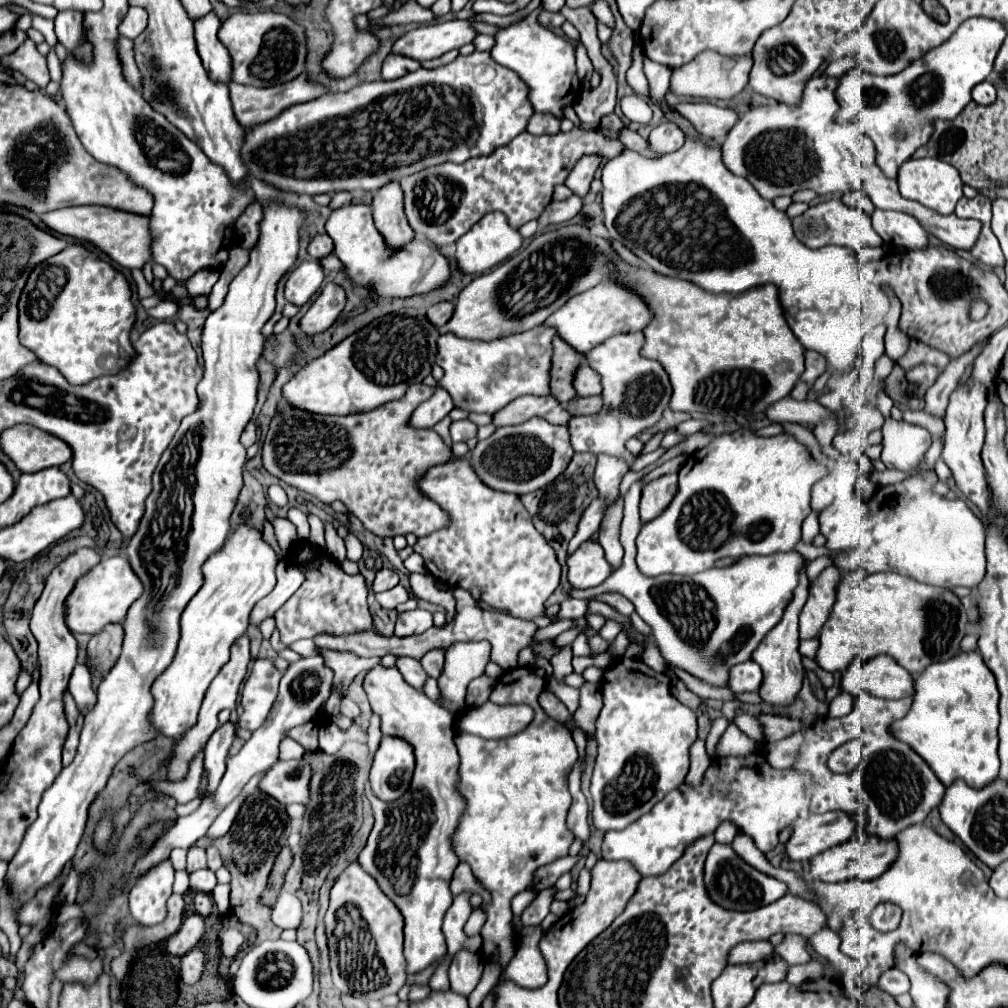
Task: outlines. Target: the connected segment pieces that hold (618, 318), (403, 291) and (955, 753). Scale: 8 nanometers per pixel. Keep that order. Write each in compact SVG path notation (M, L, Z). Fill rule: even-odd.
M610 280L610 282L600 282L596 288L582 292L580 296L572 296L572 300L568 300L554 314L550 314L548 320L544 320L544 326L554 328L556 334L574 352L586 354L596 344L602 344L604 340L608 340L610 336L642 330L650 318L652 314L648 312L646 304L634 292L628 292L628 288Z
M346 204L346 206L340 206L338 210L334 210L330 214L330 218L326 222L326 232L334 240L334 254L344 264L346 276L356 286L372 290L378 298L412 298L412 296L428 294L432 290L442 288L450 280L450 276L452 276L448 258L440 252L440 248L436 244L434 244L434 252L432 252L432 242L428 242L428 240L414 238L400 250L388 250L388 244L384 240L384 236L374 226L372 210L370 210L368 204Z
M962 652L946 662L930 664L924 672L920 672L914 680L914 700L908 710L908 714L902 720L896 720L888 726L888 732L908 744L920 758L926 760L926 764L932 768L932 772L940 778L944 786L950 786L956 778L964 778L968 786L972 788L984 788L990 780L998 776L1000 760L998 760L998 688L996 680L990 672L990 668L980 660L978 652Z

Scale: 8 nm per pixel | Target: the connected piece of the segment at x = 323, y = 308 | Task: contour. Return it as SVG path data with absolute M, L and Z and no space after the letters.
M328 282L326 288L318 294L318 298L312 302L308 312L300 318L302 332L306 336L314 336L314 334L328 330L334 324L336 316L342 312L344 304L346 304L344 290L340 286Z

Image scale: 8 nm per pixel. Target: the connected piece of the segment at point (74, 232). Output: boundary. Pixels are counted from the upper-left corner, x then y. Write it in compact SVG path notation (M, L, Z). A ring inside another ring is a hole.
M74 206L44 214L42 222L52 232L94 244L122 268L142 268L144 262L152 260L150 254L152 240L148 236L148 218L144 216L130 216L126 212L110 210L104 206Z

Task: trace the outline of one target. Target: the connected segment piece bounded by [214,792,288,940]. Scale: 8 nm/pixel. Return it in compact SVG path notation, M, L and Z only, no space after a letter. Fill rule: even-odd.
M254 792L252 796L246 798L242 810L238 812L234 826L230 832L218 840L214 840L216 848L220 850L222 862L228 868L232 880L230 880L230 910L244 922L256 928L260 932L260 940L266 938L262 936L262 930L268 928L268 938L274 940L280 936L280 928L276 928L270 920L270 908L262 906L258 902L262 890L266 888L268 874L272 870L272 864L280 852L280 848L286 844L286 812L276 800L268 800L268 796L260 796L260 792Z

